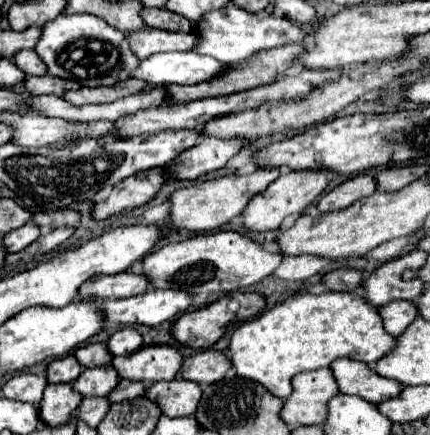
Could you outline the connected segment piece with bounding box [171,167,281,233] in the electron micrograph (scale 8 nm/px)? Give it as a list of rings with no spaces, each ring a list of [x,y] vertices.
[[[271,167],[271,171],[257,169],[251,175],[223,175],[215,179],[205,179],[197,181],[195,185],[177,189],[171,195],[173,211],[171,211],[171,221],[175,227],[185,227],[189,231],[215,231],[223,225],[227,225],[235,215],[243,213],[251,197],[259,195],[259,191],[265,191],[271,181],[275,181],[281,175],[281,169]]]

